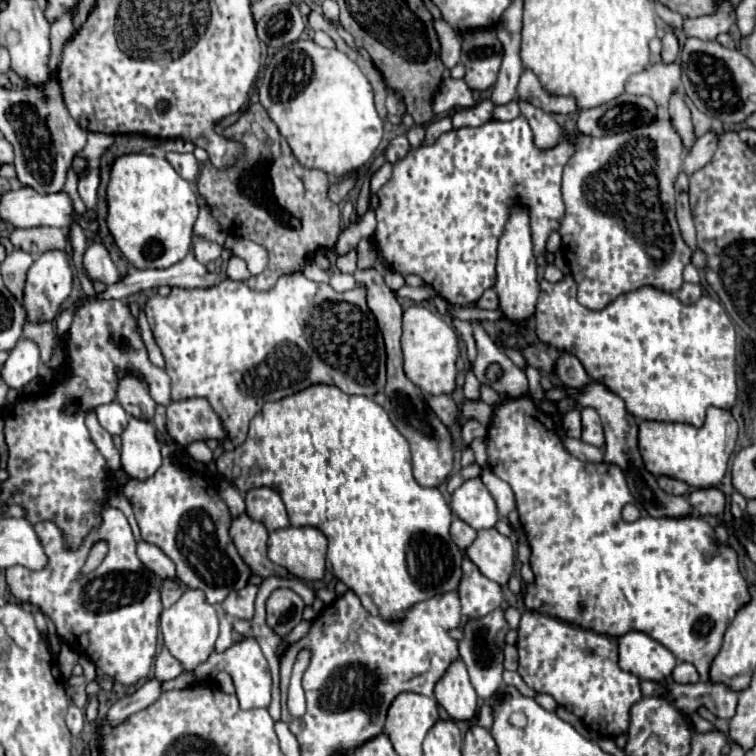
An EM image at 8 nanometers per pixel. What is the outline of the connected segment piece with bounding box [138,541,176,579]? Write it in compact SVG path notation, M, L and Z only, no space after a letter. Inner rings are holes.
M142 541L142 543L138 545L138 559L140 559L150 571L154 571L160 579L174 579L174 577L176 577L172 559L168 559L156 545L150 545L150 543Z

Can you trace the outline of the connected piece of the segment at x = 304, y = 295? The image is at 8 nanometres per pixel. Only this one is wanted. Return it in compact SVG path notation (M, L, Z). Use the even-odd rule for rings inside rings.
M296 273L282 275L272 291L258 293L248 289L244 281L226 279L212 289L174 287L168 297L154 295L148 299L144 313L164 355L164 369L172 379L172 401L206 397L220 415L234 445L244 443L250 419L266 401L278 401L314 383L336 385L348 395L374 397L386 383L384 341L366 305L366 291L362 285L336 293L328 283L316 283Z

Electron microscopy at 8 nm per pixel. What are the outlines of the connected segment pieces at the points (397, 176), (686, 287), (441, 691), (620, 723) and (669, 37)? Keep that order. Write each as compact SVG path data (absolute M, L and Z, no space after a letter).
M520 115L512 121L488 121L480 127L464 127L464 129L458 129L458 131L448 131L444 135L440 135L436 139L434 145L430 147L418 147L414 151L410 151L404 159L396 161L394 163L394 171L392 171L392 177L386 185L380 187L380 191L376 193L378 197L378 207L376 207L376 231L372 235L372 243L374 243L374 249L384 257L384 263L388 269L400 273L400 275L418 275L422 277L442 299L446 299L450 305L474 305L480 295L494 287L496 283L496 249L498 249L498 239L502 235L502 229L506 225L506 219L510 213L510 207L512 205L520 205L520 207L526 207L532 211L532 245L534 245L534 255L540 255L544 253L544 247L546 247L546 239L552 231L558 231L560 229L560 223L562 223L562 217L564 217L564 201L562 201L562 193L560 193L560 183L562 183L562 169L564 165L568 163L568 159L572 157L572 151L574 151L574 141L564 141L560 145L556 145L554 149L548 149L548 151L538 151L532 143L532 131L530 131L530 125L528 121Z
M684 283L674 295L676 295L676 299L680 299L680 303L696 303L696 299L700 299L700 295L702 295L702 289L700 289L700 285Z
M456 659L456 663L452 663L452 667L448 667L448 671L440 677L440 683L436 683L434 687L434 695L452 719L466 721L476 717L478 695L460 659Z
M524 611L516 647L520 653L518 673L528 687L552 695L558 705L580 717L602 737L614 739L628 731L630 709L642 699L640 679L618 667L618 647L614 639L536 611Z
M666 31L664 39L662 39L662 63L674 63L680 51L680 43L674 35L674 31Z

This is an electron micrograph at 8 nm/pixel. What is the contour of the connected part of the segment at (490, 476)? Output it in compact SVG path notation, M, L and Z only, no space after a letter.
M486 469L484 473L482 473L482 483L488 487L488 491L492 493L492 497L494 497L494 501L496 501L496 505L498 505L498 513L502 515L502 517L506 517L514 507L516 507L516 503L514 503L514 493L512 489L510 489L510 485L506 483L506 481L502 481L500 477L496 477L490 469Z

